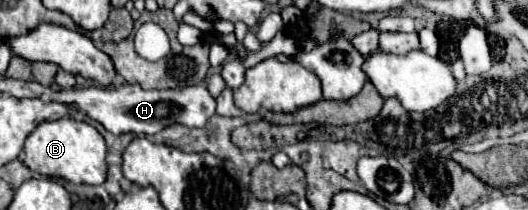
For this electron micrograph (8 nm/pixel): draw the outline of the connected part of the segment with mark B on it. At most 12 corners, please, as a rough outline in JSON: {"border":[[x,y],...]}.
{"border":[[41,122],[23,164],[73,184],[105,182],[105,140],[87,122]]}

